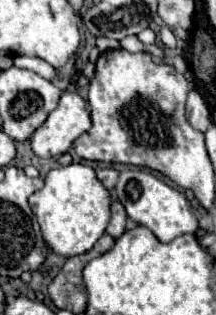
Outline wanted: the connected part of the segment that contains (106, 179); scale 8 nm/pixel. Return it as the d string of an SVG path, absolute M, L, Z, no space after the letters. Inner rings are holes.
M105 167L105 169L97 169L97 177L99 177L99 181L111 191L113 187L115 187L115 183L117 183L117 177L119 177L119 171L117 169L113 169L113 167Z

